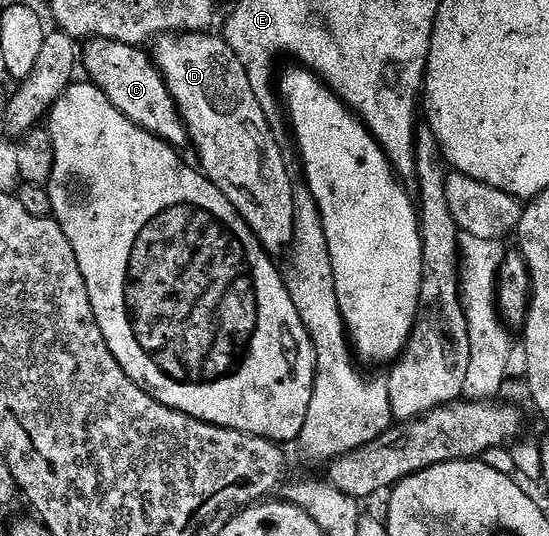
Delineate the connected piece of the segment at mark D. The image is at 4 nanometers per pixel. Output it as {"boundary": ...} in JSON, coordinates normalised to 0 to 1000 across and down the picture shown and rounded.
{"boundary":[[[390,62],[293,67],[279,82],[277,108],[332,211],[344,265],[350,274],[353,267],[353,282],[362,297],[359,302],[375,332],[386,338],[386,345],[393,345],[393,353],[401,353],[401,360],[408,360],[408,368],[415,368],[415,375],[423,375],[430,397],[437,397],[463,440],[475,450],[477,463],[494,478],[506,479],[512,468],[515,474],[536,451],[536,341],[528,336],[514,274],[492,239],[497,237],[494,224],[485,220],[474,188],[466,188],[466,174],[459,174],[444,121],[434,112],[430,99],[423,99],[403,63],[383,63]]]}

